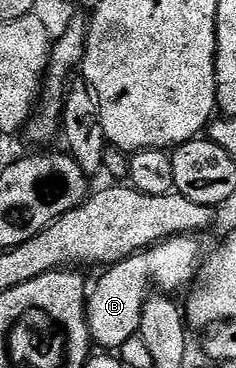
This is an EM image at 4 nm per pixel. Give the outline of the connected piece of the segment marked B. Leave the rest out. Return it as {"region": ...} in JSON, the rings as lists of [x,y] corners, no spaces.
{"region":[[[187,234],[168,238],[139,254],[132,254],[130,258],[112,263],[102,273],[106,274],[98,280],[97,287],[88,291],[85,310],[85,315],[89,318],[90,339],[96,345],[98,342],[102,351],[120,351],[121,346],[127,344],[127,340],[138,337],[145,300],[151,294],[149,285],[158,286],[156,289],[161,292],[181,289],[184,291],[196,279],[203,261],[201,246],[197,241],[196,237]]]}

